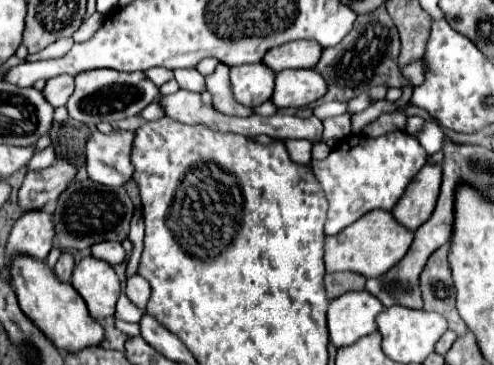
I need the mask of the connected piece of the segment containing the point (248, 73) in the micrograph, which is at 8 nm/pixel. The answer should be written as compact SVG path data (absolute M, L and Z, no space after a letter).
M263 63L237 65L231 69L231 87L241 105L257 107L273 97L275 71Z

